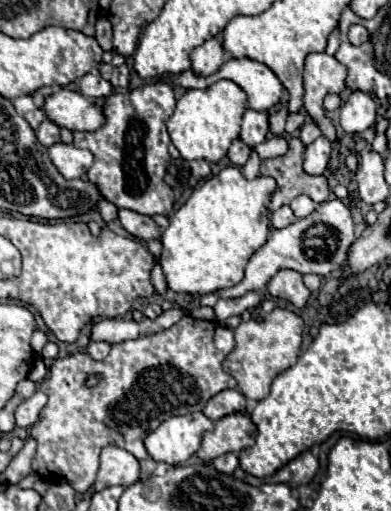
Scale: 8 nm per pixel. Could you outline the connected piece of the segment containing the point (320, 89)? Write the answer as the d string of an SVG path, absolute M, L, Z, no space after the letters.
M310 53L304 69L304 109L320 127L322 135L331 142L337 140L334 123L326 117L322 99L328 93L342 93L346 89L348 69L328 53Z

